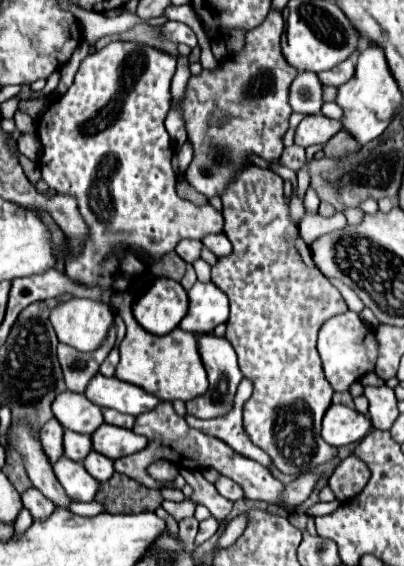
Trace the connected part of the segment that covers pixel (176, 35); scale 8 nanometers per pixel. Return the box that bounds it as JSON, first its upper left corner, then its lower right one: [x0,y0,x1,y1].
[160,22,196,48]

